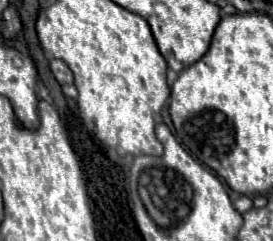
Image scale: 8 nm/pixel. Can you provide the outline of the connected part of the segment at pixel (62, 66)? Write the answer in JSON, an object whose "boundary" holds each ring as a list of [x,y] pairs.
{"boundary":[[[50,60],[50,70],[54,74],[54,78],[60,82],[60,84],[70,84],[72,82],[72,72],[68,68],[68,64],[64,60]]]}

